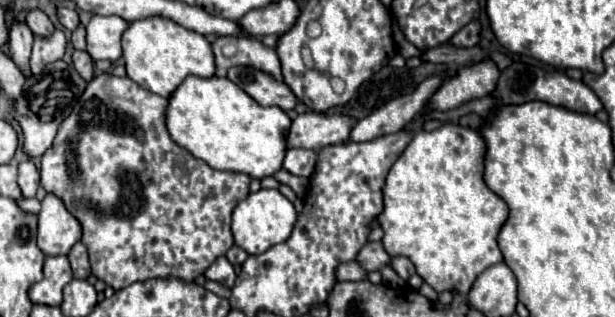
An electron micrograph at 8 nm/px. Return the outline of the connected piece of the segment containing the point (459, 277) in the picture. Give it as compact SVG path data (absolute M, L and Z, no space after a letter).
M445 124L433 132L415 132L387 174L383 186L383 212L377 218L383 230L383 248L391 258L409 258L423 282L437 292L455 290L457 294L467 296L473 282L485 268L503 262L503 254L497 246L497 234L509 216L509 208L483 182L483 154L485 142L477 130L463 128L459 124Z

